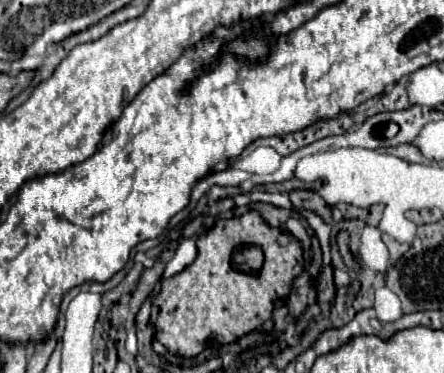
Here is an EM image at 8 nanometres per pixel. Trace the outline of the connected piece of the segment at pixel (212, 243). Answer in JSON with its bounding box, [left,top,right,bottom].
[154,211,302,357]

